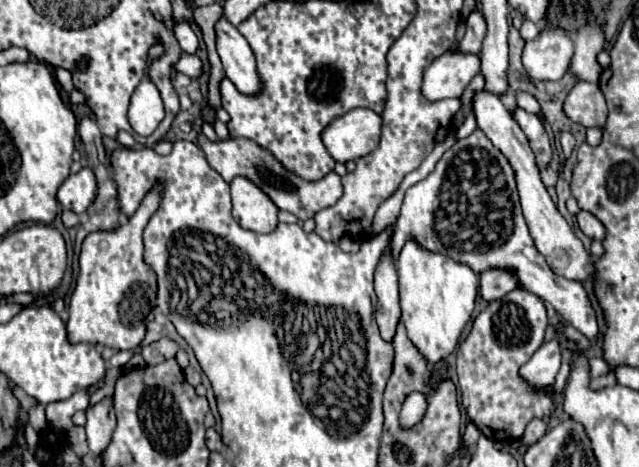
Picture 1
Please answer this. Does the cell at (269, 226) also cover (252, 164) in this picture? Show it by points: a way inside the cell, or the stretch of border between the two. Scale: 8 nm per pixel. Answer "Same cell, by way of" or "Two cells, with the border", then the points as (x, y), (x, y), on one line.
Two cells, with the border (230, 184), (236, 177), (245, 177), (248, 181), (252, 181), (258, 189), (266, 193), (281, 213)

